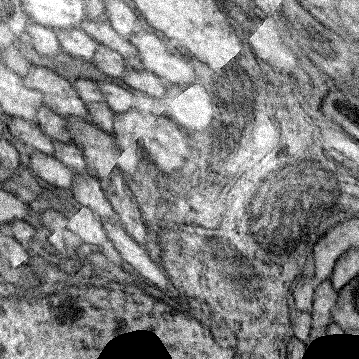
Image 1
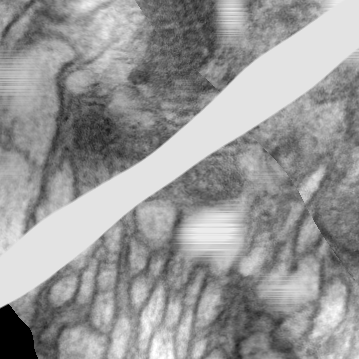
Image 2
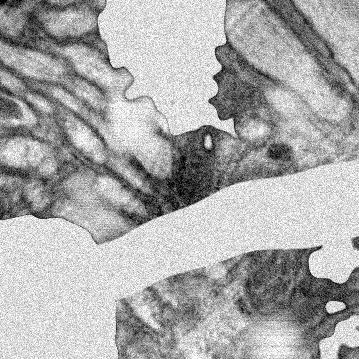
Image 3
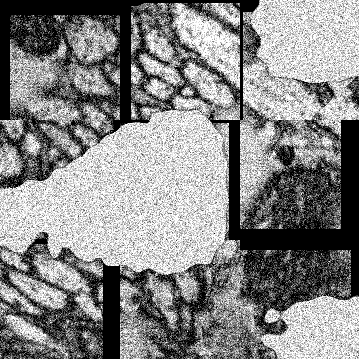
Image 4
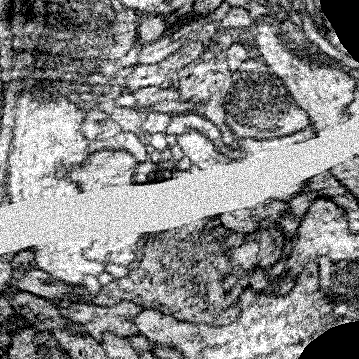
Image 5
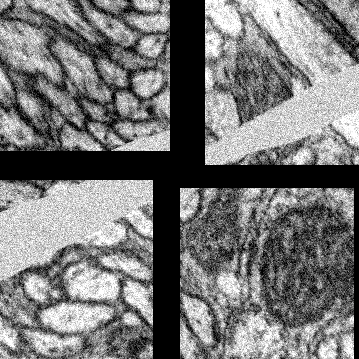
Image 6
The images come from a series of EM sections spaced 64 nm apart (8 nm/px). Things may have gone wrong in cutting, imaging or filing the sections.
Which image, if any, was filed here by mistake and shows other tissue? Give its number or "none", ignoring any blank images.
5

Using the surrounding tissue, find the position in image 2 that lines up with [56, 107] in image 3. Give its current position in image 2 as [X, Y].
[196, 330]

